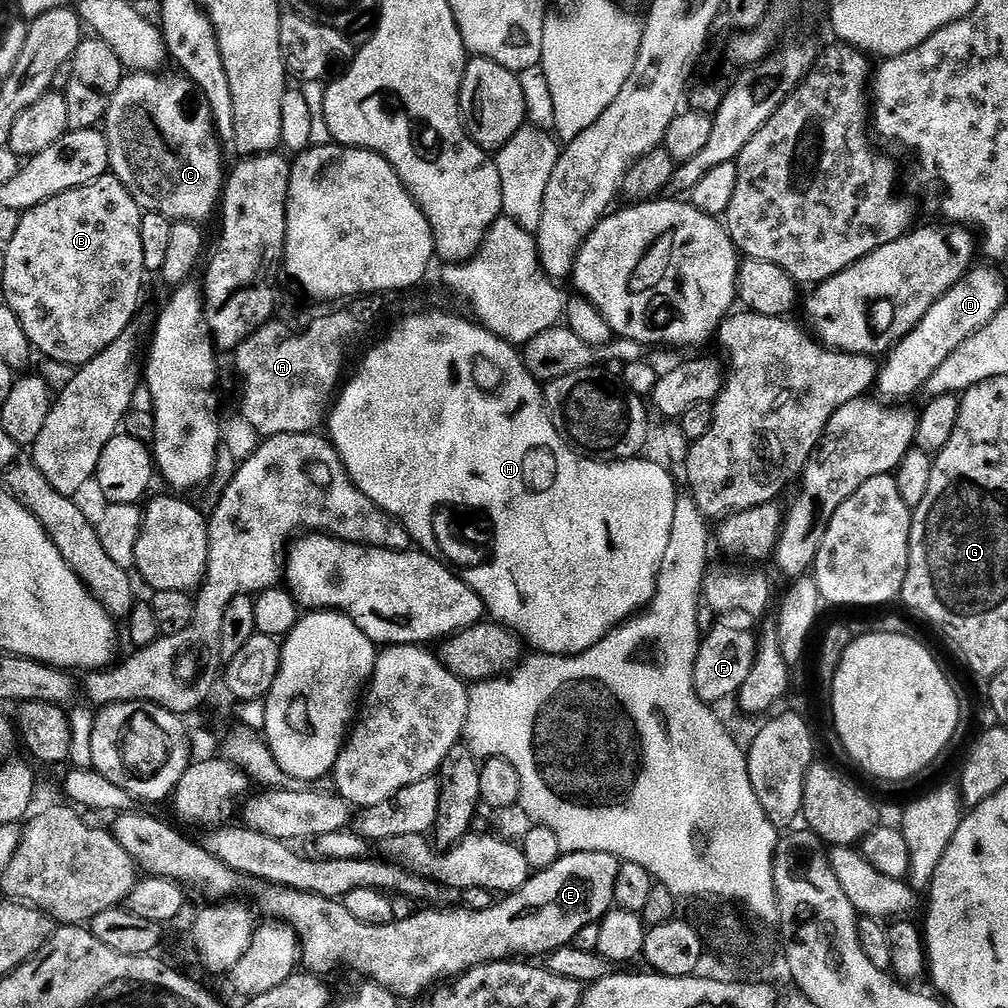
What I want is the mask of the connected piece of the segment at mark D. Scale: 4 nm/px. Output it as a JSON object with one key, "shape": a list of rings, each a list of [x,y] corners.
{"shape":[[[975,267],[951,288],[926,312],[925,318],[906,336],[895,345],[885,359],[886,364],[879,369],[876,381],[876,390],[881,396],[890,400],[902,400],[912,395],[914,397],[922,390],[923,386],[932,377],[932,374],[942,366],[946,358],[968,338],[988,325],[1001,311],[1006,300],[1006,288],[1003,280],[986,268]]]}

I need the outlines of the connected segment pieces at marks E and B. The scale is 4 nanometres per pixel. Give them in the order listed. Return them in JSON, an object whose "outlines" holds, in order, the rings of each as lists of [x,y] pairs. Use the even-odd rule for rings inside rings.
{"outlines":[[[[570,852],[561,855],[558,862],[554,862],[554,866],[549,868],[541,868],[535,874],[529,875],[527,882],[517,892],[509,892],[503,897],[501,904],[496,904],[493,908],[484,908],[481,912],[471,912],[468,908],[458,908],[454,912],[424,912],[424,910],[417,911],[416,915],[410,917],[407,922],[398,922],[393,920],[392,923],[386,926],[370,926],[366,922],[358,922],[358,918],[353,918],[350,910],[346,910],[346,906],[340,900],[331,900],[330,898],[322,898],[314,894],[306,894],[299,892],[293,888],[279,888],[277,884],[269,884],[263,890],[264,893],[260,896],[260,904],[264,907],[265,917],[278,920],[281,923],[289,924],[297,936],[300,938],[300,949],[302,951],[302,964],[307,971],[313,974],[325,974],[324,972],[332,972],[339,964],[345,964],[348,968],[354,968],[358,972],[362,972],[364,977],[369,978],[375,984],[381,984],[387,992],[391,992],[397,998],[403,998],[405,1001],[412,1000],[415,996],[420,996],[428,987],[431,989],[443,976],[447,978],[455,978],[463,976],[469,968],[476,968],[479,964],[490,964],[494,960],[506,960],[513,954],[512,952],[521,952],[521,957],[536,958],[541,954],[547,954],[558,950],[559,948],[566,948],[571,945],[574,934],[578,934],[578,930],[583,930],[584,927],[591,924],[599,924],[604,919],[607,912],[611,912],[616,899],[614,898],[614,882],[618,882],[618,870],[620,869],[621,861],[616,856],[610,854],[602,854],[601,852]]],[[[111,174],[98,177],[96,181],[81,188],[66,190],[65,193],[58,194],[57,197],[50,198],[48,201],[42,202],[41,205],[25,211],[19,217],[21,220],[17,222],[16,229],[13,230],[12,237],[8,240],[8,245],[3,249],[6,254],[6,282],[2,286],[3,303],[10,310],[14,310],[18,322],[22,322],[22,330],[26,330],[26,338],[30,338],[33,349],[39,355],[41,352],[46,359],[53,360],[56,364],[79,366],[90,362],[98,354],[102,354],[121,334],[133,327],[131,325],[132,319],[135,318],[136,311],[140,308],[140,291],[144,288],[144,278],[146,278],[143,264],[142,230],[140,228],[141,217],[142,210],[138,206],[138,202],[134,202],[130,190],[126,190],[126,186],[122,186],[119,178]]]]}

